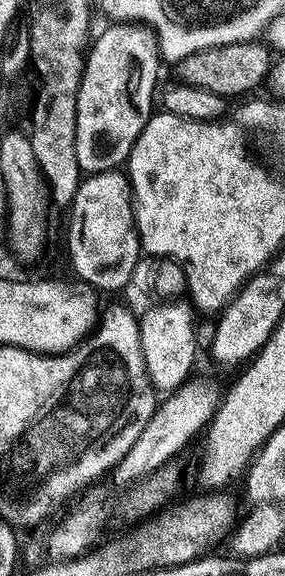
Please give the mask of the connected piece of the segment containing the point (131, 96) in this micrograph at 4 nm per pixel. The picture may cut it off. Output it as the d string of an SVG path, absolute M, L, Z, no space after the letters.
M107 25L103 32L94 36L93 42L90 44L87 52L87 64L83 66L83 76L81 77L81 85L77 93L77 125L75 126L75 144L77 145L77 163L79 170L83 173L94 173L96 171L114 171L122 168L127 162L127 158L131 155L133 145L137 141L137 137L145 129L145 125L151 120L153 114L153 104L157 99L157 86L155 82L159 79L159 63L161 64L161 56L159 53L159 44L155 42L154 34L141 25Z

